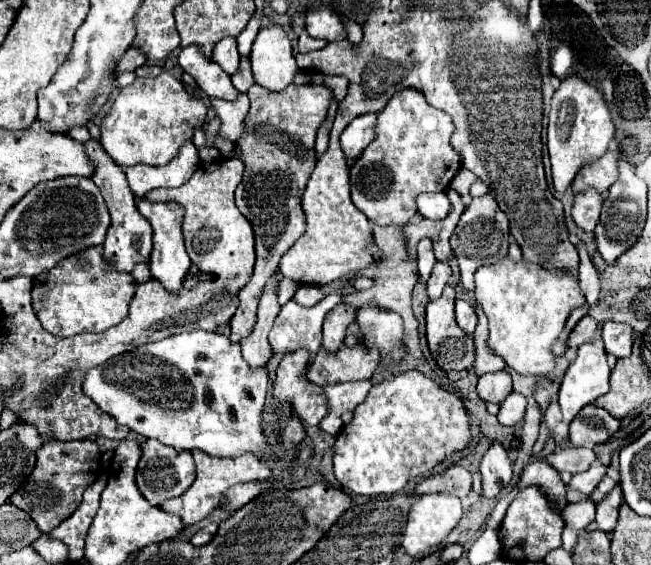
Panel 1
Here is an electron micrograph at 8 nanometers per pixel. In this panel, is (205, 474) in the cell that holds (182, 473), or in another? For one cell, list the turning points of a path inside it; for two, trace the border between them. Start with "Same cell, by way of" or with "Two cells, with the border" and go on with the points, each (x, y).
Two cells, with the border (161, 508), (166, 501), (181, 497), (182, 493), (185, 493), (194, 483), (195, 461), (192, 452)

